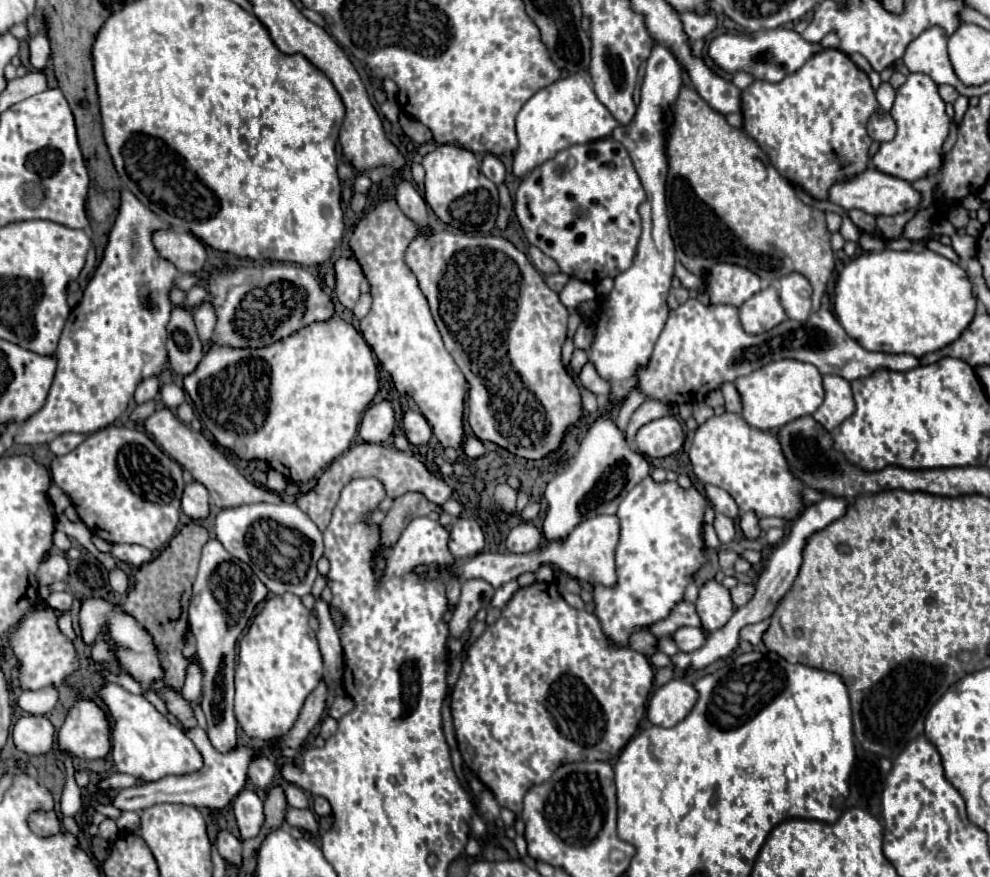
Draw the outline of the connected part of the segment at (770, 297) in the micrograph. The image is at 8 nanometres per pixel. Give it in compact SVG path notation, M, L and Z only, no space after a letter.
M767 287L739 307L739 319L745 333L759 335L785 321L787 315L779 303L777 291L773 287Z

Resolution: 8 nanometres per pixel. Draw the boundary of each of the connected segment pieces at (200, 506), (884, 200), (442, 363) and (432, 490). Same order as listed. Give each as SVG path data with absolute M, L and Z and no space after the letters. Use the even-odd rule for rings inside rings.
M193 481L191 485L185 487L183 499L181 499L181 511L189 515L193 521L205 519L209 515L209 493L201 483Z
M869 167L863 173L855 175L853 179L839 181L839 183L831 185L829 201L843 207L845 211L863 209L865 213L871 213L871 215L895 215L895 213L903 213L907 209L917 207L921 201L921 195L907 181L887 175L887 173L881 173L875 167Z
M395 199L381 201L373 211L369 211L357 223L349 245L351 245L355 259L361 265L367 281L369 281L369 285L371 285L371 297L373 297L371 311L367 313L365 319L361 319L361 333L363 333L365 341L369 343L369 347L373 349L373 353L377 355L381 367L387 369L387 373L391 375L397 391L407 393L419 405L421 413L429 421L429 425L431 425L431 429L433 429L439 442L444 447L458 449L464 440L463 401L465 401L467 381L465 381L461 369L457 367L457 363L453 361L453 357L447 353L443 339L439 335L439 329L431 317L427 299L419 289L419 281L417 281L415 273L411 273L411 269L405 263L407 245L417 235L419 235L419 225L415 225L415 221L411 221L399 209Z
M357 443L347 453L343 453L343 457L337 457L329 465L329 469L321 475L317 487L313 491L309 491L307 495L301 495L297 499L297 505L301 507L301 511L305 511L311 517L311 521L321 531L325 531L325 527L331 521L331 511L333 511L333 507L339 499L339 493L341 493L343 485L347 485L355 477L377 477L377 479L381 479L387 495L393 497L393 499L407 493L407 491L419 491L431 503L443 505L453 495L453 489L443 479L431 475L425 469L425 465L417 457L413 457L411 453L403 453L403 451L397 451L397 449L391 449L391 447L385 447L385 445L377 445L377 443Z

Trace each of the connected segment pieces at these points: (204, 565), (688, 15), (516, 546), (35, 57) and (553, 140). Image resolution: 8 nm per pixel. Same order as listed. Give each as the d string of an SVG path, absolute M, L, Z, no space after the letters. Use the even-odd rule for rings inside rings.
M219 541L207 543L201 555L199 571L193 583L193 597L189 603L189 629L197 637L197 655L203 669L203 699L201 707L207 719L207 737L219 753L231 753L237 749L237 721L233 713L233 677L237 639L253 617L255 607L265 601L267 587L257 579L249 565L227 555ZM215 545L215 549L207 549Z
M709 9L707 13L695 13L695 11L685 11L681 15L685 33L689 35L691 41L697 41L701 37L707 37L709 33L715 31L717 27L717 15L713 9Z
M519 523L507 535L507 551L529 553L541 545L541 531L533 523Z
M43 33L35 35L31 39L31 65L37 67L37 69L43 69L49 61L49 55L51 55L51 51L49 51L47 37Z
M577 73L567 79L559 79L553 85L535 93L517 115L517 151L513 155L513 173L515 177L525 177L531 169L539 167L543 161L555 157L555 153L571 147L585 145L597 139L605 139L619 123L597 99L591 81Z

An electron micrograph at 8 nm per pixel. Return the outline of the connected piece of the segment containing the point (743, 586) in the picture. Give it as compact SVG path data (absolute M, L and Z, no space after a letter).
M739 583L735 589L731 589L731 601L735 607L743 607L751 601L751 597L755 595L755 585L747 585L747 583Z

